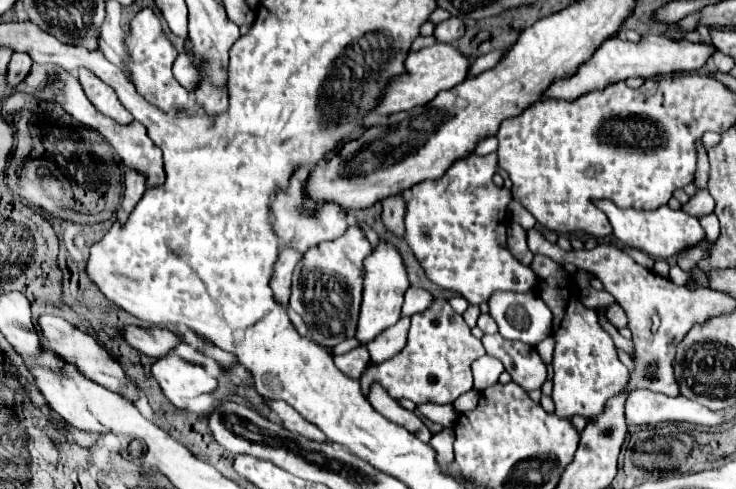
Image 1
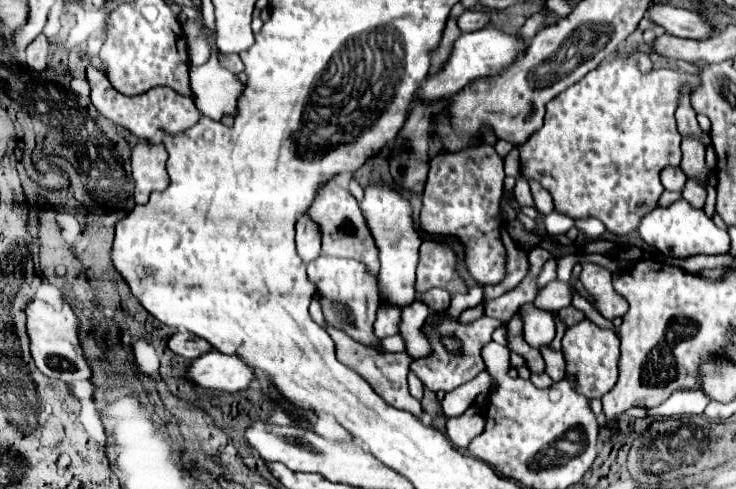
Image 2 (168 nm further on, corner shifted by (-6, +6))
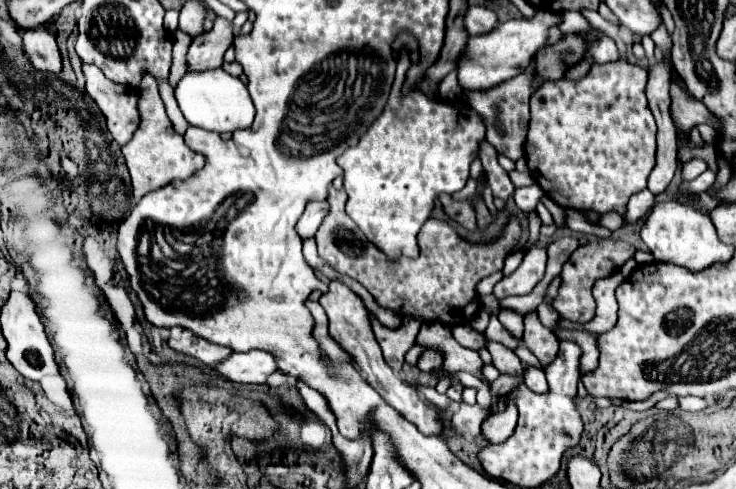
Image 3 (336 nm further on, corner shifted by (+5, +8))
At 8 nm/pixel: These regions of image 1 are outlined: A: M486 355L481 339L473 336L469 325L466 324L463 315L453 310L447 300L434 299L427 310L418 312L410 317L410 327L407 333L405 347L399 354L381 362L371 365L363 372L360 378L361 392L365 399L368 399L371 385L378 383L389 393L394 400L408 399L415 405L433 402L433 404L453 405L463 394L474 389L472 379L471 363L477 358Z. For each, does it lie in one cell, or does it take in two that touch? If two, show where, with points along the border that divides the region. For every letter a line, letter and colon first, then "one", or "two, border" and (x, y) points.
A: one

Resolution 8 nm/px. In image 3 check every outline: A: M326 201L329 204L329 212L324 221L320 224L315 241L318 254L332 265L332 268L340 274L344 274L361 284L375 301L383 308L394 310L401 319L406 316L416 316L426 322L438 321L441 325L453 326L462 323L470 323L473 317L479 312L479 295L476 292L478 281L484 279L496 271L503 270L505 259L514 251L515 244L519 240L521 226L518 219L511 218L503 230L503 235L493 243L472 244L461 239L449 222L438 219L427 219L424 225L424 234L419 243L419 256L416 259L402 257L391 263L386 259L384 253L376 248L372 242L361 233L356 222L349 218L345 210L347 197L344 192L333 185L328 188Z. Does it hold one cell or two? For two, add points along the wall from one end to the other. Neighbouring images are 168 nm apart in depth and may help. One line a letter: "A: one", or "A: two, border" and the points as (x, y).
A: one

